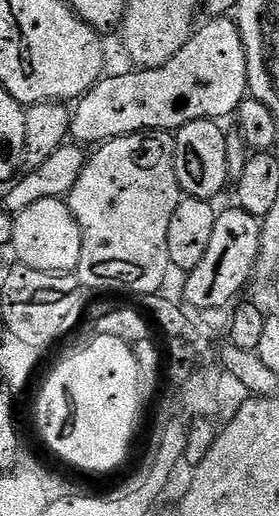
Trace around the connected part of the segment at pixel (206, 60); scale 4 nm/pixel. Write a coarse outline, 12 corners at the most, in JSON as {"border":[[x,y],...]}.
{"border":[[212,17],[166,65],[102,77],[71,138],[99,145],[233,116],[240,26]]}

